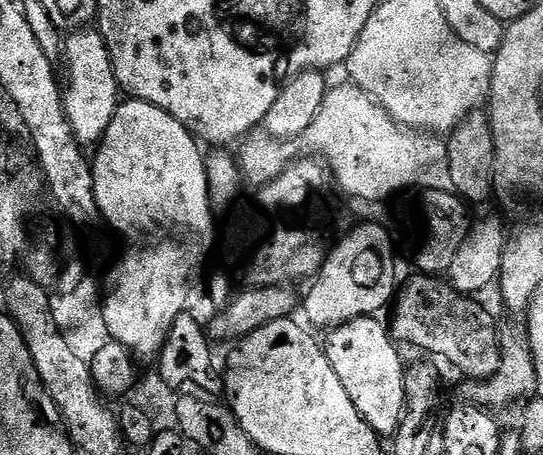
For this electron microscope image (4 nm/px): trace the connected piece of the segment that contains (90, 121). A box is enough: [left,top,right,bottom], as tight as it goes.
[63,28,119,144]

